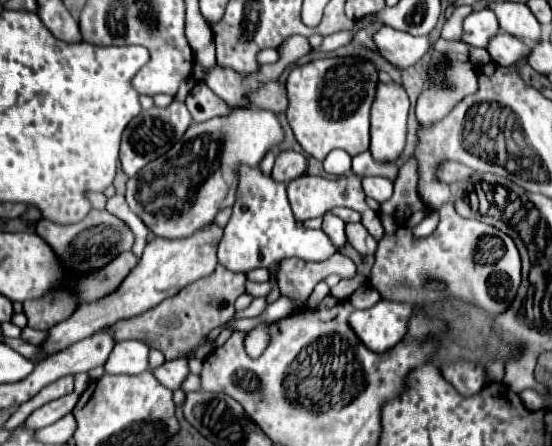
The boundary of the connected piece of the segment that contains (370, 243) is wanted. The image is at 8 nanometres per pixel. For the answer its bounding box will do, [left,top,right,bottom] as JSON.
[347,224,377,256]

